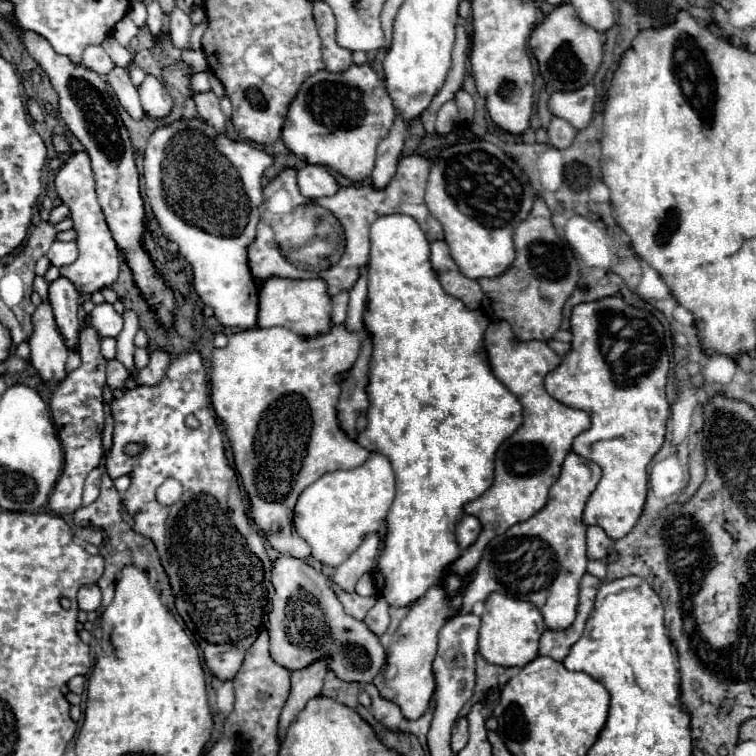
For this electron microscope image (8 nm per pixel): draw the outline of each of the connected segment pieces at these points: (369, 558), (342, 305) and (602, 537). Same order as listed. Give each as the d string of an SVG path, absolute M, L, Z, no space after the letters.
M367 533L359 545L359 549L335 569L333 581L341 585L345 591L353 591L357 579L375 567L377 555L379 555L379 533Z
M341 291L333 297L333 313L331 313L333 325L341 325L345 321L347 303L349 303L349 291Z
M587 527L587 557L589 559L603 559L607 547L611 547L611 539L601 527Z

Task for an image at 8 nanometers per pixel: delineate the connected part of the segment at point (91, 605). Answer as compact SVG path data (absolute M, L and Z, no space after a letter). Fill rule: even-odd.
M83 585L77 595L79 609L83 611L95 611L101 607L101 589L97 585Z

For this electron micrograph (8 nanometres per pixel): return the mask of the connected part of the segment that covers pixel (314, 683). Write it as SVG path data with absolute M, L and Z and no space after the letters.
M315 661L313 665L305 667L301 671L291 671L291 693L281 711L279 739L285 737L285 729L297 717L297 713L307 705L307 701L321 695L323 677L327 671L329 671L327 661Z

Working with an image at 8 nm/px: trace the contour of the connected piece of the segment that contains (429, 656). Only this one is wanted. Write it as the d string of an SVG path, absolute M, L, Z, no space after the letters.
M431 587L423 599L413 603L411 607L395 609L391 607L391 625L381 637L381 643L387 653L387 665L373 681L379 689L381 697L397 703L401 707L401 713L405 719L415 721L421 717L435 691L435 677L431 663L437 653L437 633L445 625L445 619L455 613L455 609L461 605L461 595L449 599L443 587Z

